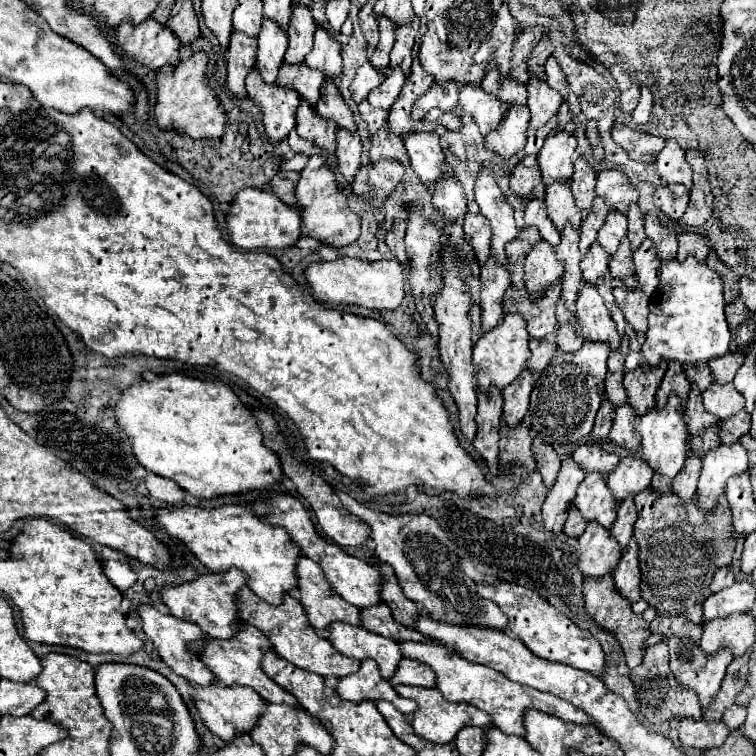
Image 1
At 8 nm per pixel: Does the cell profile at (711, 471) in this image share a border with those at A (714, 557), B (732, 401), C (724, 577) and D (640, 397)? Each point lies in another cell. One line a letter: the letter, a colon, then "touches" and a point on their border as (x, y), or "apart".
A: touches (702, 510)
B: apart
C: apart
D: apart

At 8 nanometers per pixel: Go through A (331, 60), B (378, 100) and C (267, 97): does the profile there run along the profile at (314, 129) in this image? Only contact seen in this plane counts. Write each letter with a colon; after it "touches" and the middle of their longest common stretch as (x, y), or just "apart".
A: apart
B: apart
C: touches (295, 114)

